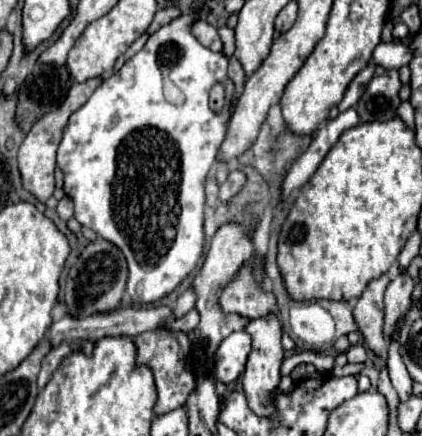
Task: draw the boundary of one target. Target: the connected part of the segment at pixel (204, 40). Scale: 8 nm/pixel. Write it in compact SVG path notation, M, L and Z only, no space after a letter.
M197 20L191 28L193 28L193 34L197 36L197 40L199 40L203 46L207 46L207 48L213 50L213 52L221 52L221 50L223 50L223 42L221 42L217 30L215 30L211 24L207 24L207 22L203 22L203 20Z

